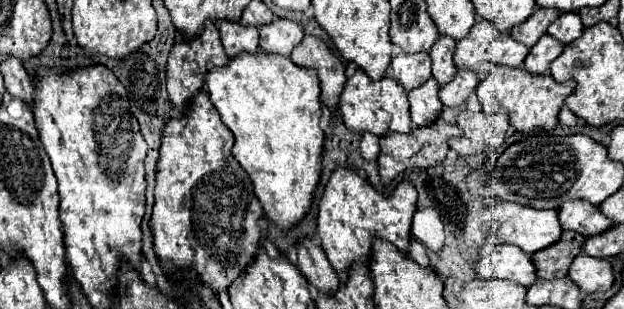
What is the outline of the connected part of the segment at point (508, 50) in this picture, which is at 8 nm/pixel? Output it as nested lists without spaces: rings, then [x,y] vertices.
[[[478,17],[470,33],[458,41],[454,63],[456,67],[474,69],[478,77],[484,79],[494,65],[520,67],[528,51],[530,49],[518,45],[518,41],[514,41],[508,33],[498,33],[490,21],[482,21],[482,17]]]

